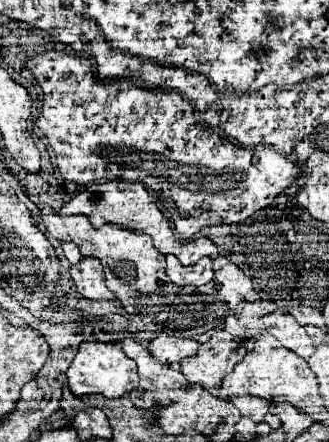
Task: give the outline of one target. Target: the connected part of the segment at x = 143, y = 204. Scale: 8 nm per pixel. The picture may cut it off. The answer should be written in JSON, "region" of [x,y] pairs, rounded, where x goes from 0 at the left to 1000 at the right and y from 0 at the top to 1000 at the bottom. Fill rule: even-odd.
{"region":[[[319,410],[319,414],[283,414],[283,419],[264,419],[234,446],[222,446],[204,464],[185,468],[179,477],[185,486],[264,486],[289,514],[307,514],[319,505],[350,505],[362,514],[386,514],[386,518],[416,518],[416,523],[435,523],[447,532],[459,532],[465,541],[465,554],[471,559],[489,559],[489,572],[508,577],[508,572],[526,572],[556,600],[587,600],[599,595],[611,581],[641,581],[653,586],[660,581],[660,559],[641,541],[629,536],[605,536],[605,541],[587,541],[587,545],[556,545],[544,541],[502,486],[483,477],[483,468],[471,464],[465,446],[447,437],[447,428],[429,419],[429,414],[392,414],[392,410]]]}

